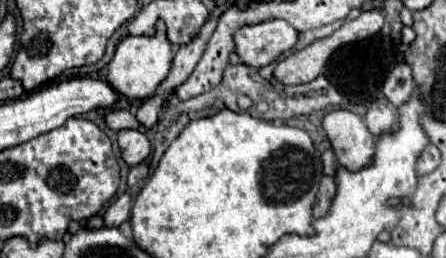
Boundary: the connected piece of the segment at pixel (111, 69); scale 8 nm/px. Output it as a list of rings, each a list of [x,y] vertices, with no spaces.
[[[162,21],[156,23],[154,37],[124,37],[112,61],[108,63],[108,83],[128,99],[148,99],[154,95],[156,87],[166,79],[172,63],[172,45],[166,39],[166,27]]]

